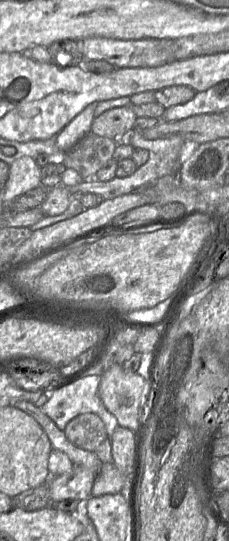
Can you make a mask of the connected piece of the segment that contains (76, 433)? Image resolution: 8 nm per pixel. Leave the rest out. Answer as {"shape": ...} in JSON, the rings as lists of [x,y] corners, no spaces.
{"shape":[[[84,413],[73,418],[64,432],[74,445],[91,452],[109,438],[104,422],[94,413]]]}

